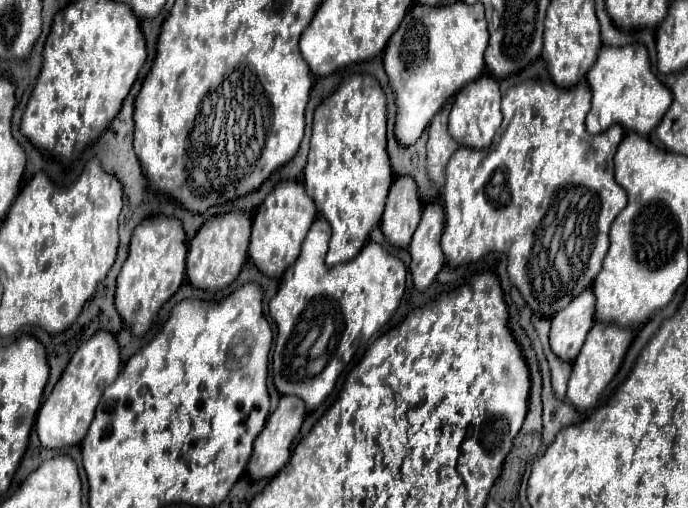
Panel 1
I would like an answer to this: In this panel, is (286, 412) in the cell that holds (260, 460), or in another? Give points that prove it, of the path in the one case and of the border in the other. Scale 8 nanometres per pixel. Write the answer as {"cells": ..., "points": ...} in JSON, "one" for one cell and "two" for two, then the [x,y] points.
{"cells":"one","points":[[277,438]]}

